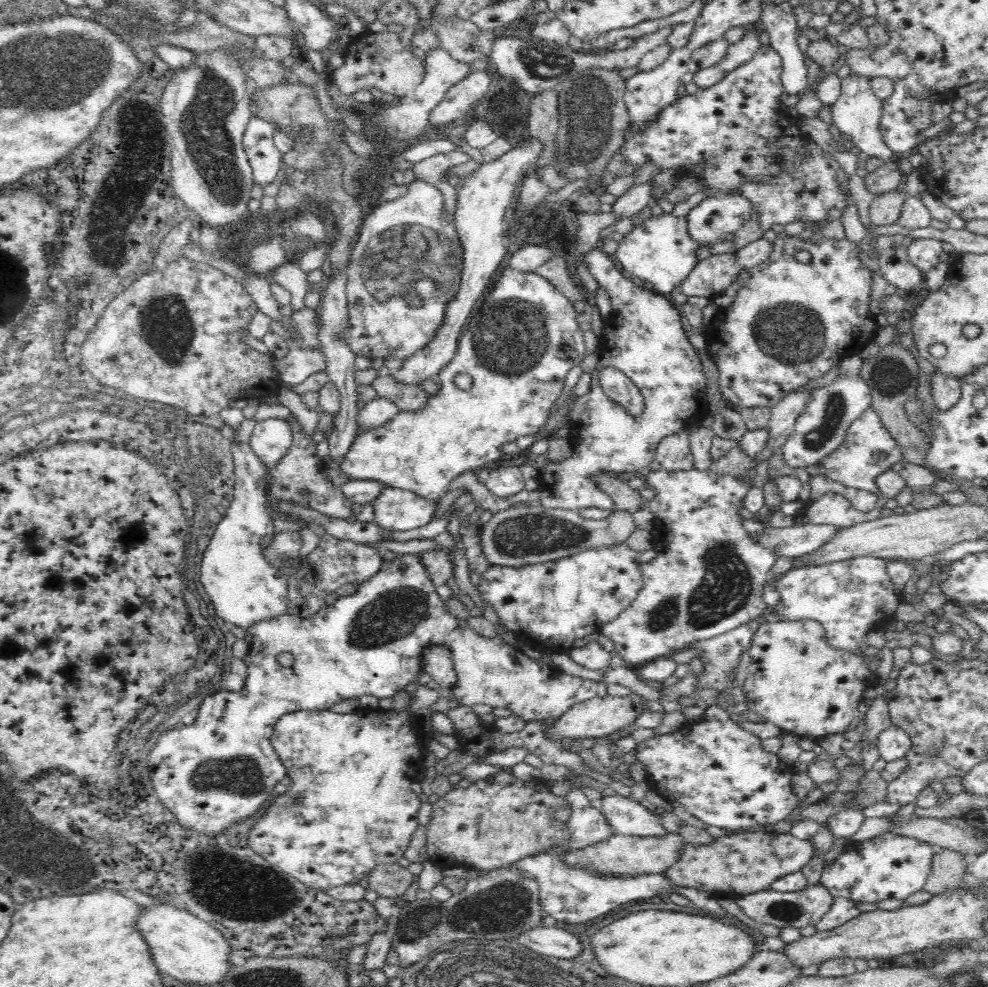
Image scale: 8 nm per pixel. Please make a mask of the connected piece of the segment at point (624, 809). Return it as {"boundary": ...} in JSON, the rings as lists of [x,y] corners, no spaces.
{"boundary":[[[603,795],[601,812],[613,827],[615,835],[660,838],[666,836],[659,816],[647,810],[632,797]]]}

